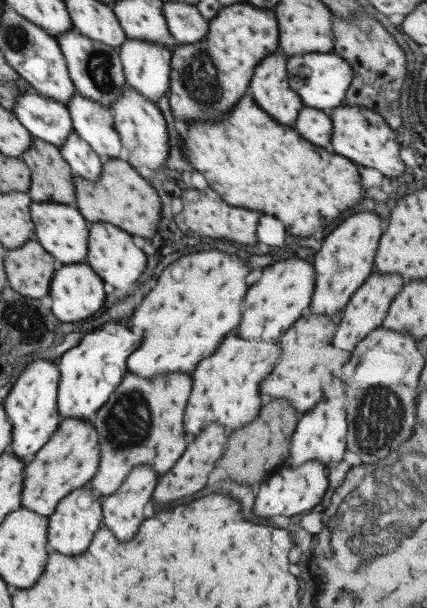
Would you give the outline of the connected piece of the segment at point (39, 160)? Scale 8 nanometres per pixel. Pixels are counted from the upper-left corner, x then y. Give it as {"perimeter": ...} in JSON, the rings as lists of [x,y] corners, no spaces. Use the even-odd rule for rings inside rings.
{"perimeter":[[[31,137],[30,145],[19,158],[30,172],[30,185],[26,193],[31,201],[75,205],[73,174],[61,158],[58,146]]]}

